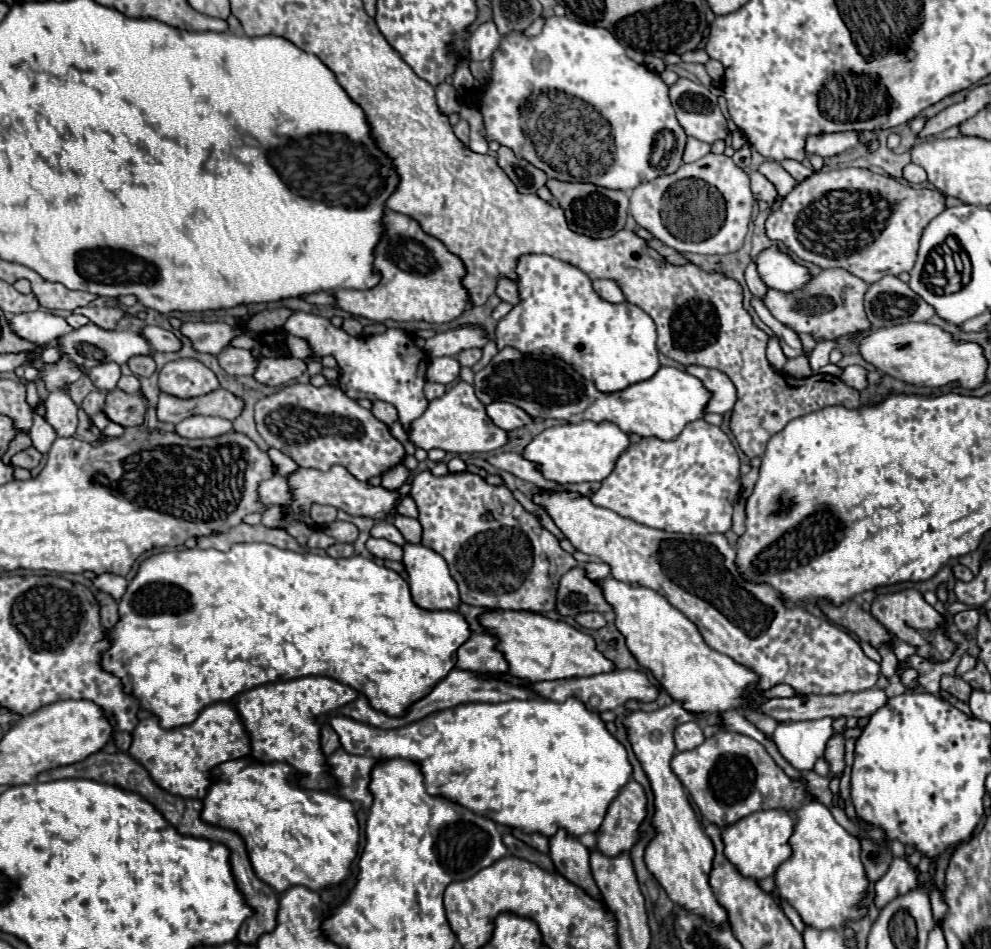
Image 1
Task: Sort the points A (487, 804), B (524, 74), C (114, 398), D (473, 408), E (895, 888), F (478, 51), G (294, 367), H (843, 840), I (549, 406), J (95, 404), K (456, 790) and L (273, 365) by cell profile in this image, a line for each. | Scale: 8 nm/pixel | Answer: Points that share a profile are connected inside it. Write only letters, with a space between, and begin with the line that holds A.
A K
B
C
D
E
F
G L
H
I
J

